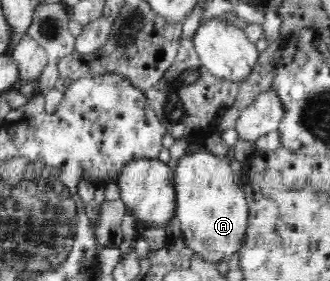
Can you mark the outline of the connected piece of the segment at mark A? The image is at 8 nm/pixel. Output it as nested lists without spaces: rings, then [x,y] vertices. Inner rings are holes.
[[[206,147],[189,152],[177,161],[177,219],[187,245],[209,263],[228,261],[243,247],[249,230],[249,204],[245,192],[237,185],[237,174],[229,158],[221,158]]]

